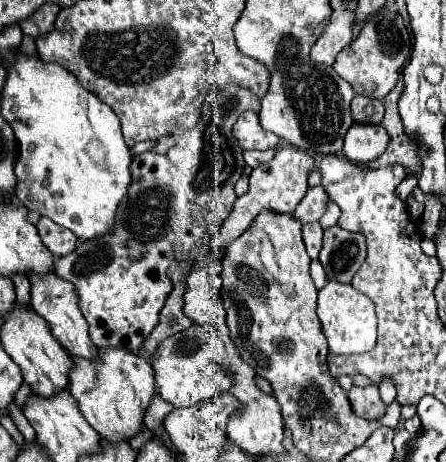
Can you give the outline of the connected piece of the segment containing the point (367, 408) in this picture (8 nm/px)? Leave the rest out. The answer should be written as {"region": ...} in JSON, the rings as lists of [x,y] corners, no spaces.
{"region":[[[374,382],[366,388],[352,386],[348,392],[348,400],[352,404],[354,414],[364,420],[380,420],[388,408],[386,404],[382,404],[382,398],[378,396],[378,386]]]}

